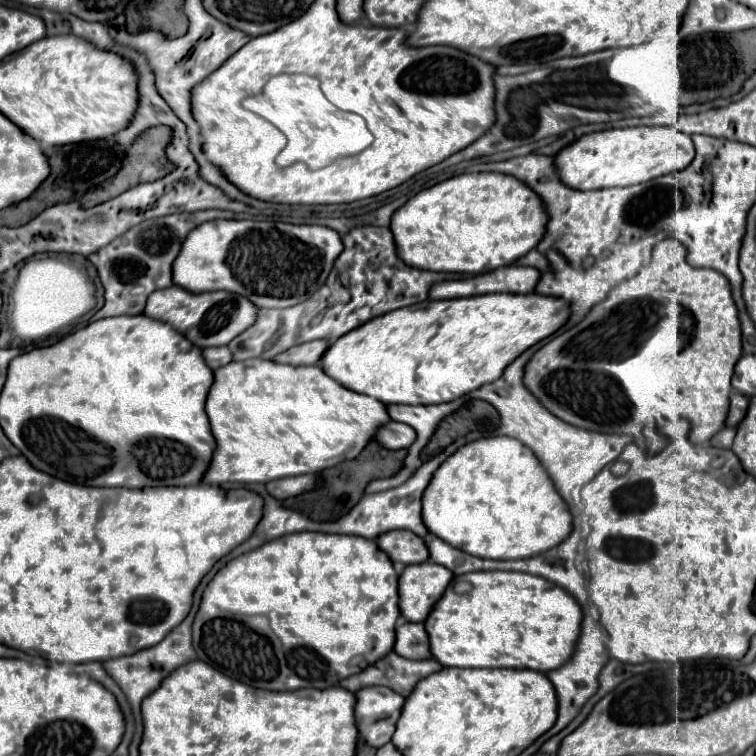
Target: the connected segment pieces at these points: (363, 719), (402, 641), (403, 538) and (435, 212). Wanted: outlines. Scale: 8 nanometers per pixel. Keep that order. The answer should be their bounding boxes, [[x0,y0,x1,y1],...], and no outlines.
[[356,687,404,747],[394,621,432,661],[378,531,430,565],[392,173,548,273]]

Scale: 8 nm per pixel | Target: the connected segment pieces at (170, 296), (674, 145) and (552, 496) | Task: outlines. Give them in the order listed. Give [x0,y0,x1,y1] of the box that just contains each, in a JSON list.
[[144,285,258,347],[556,127,694,191],[422,437,572,559]]

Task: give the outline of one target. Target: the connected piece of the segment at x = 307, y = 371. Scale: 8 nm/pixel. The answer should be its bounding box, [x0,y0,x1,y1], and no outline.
[204,359,390,485]

